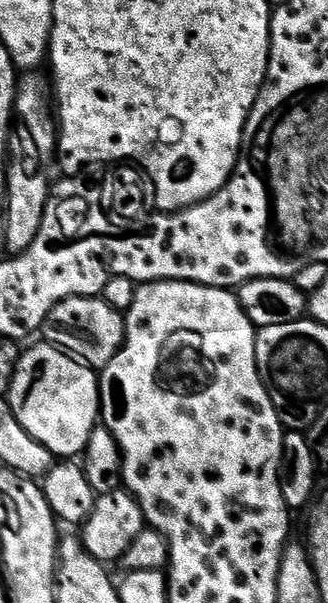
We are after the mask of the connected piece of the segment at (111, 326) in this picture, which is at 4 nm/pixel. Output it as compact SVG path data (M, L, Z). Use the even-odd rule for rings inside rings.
M101 296L61 300L45 320L42 337L50 345L66 350L68 354L86 362L92 370L102 372L123 347L127 324L124 315L114 310Z

